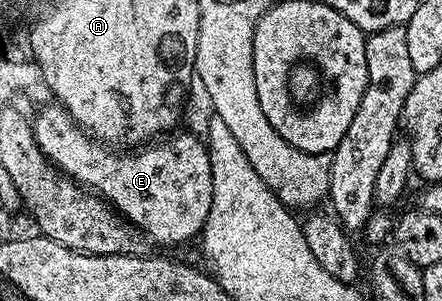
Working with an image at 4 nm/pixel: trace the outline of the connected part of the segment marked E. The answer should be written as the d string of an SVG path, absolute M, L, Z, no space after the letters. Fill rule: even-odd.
M59 104L44 106L31 119L32 134L36 137L38 148L49 162L63 170L69 178L91 188L100 197L111 202L119 214L143 232L145 239L157 242L160 246L180 246L192 237L199 235L206 224L210 212L214 184L210 176L210 156L207 145L192 134L173 133L163 140L153 141L135 152L119 154L119 149L109 148L103 142L97 142L76 123L68 111Z

